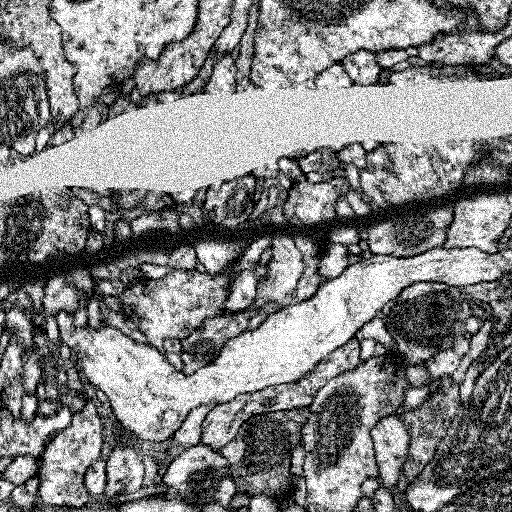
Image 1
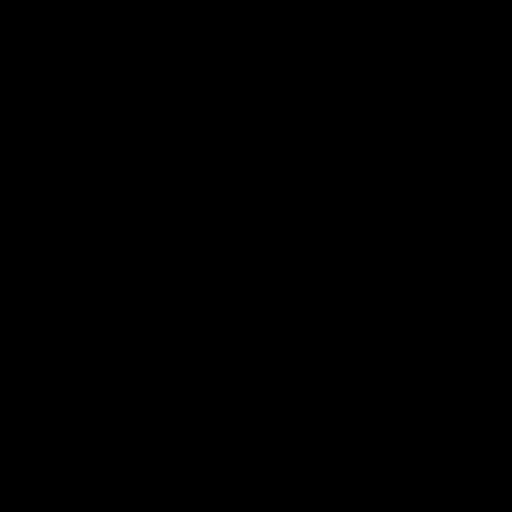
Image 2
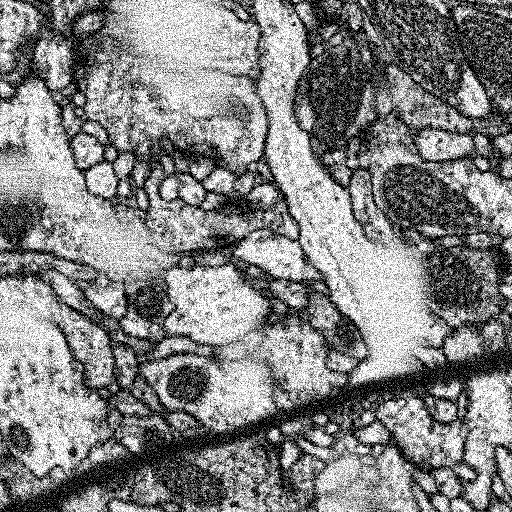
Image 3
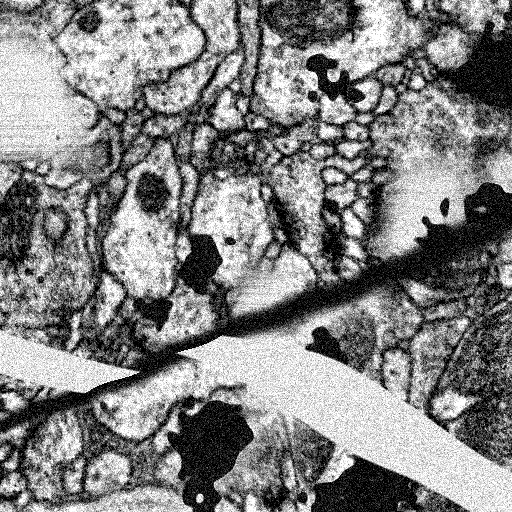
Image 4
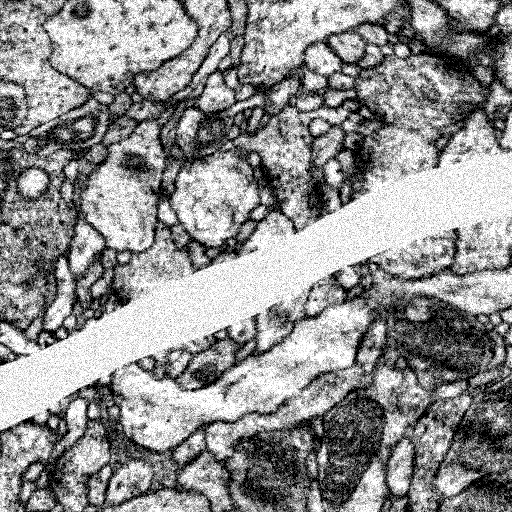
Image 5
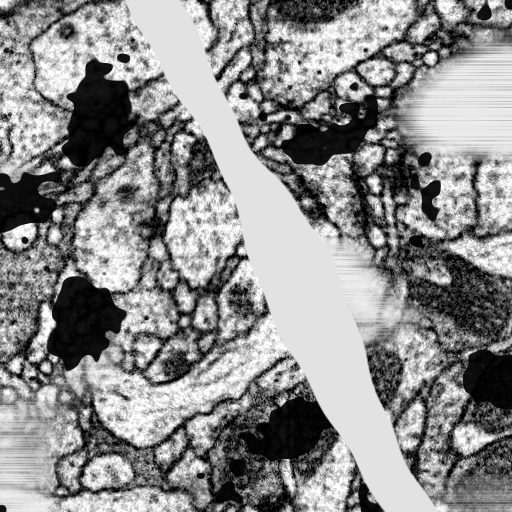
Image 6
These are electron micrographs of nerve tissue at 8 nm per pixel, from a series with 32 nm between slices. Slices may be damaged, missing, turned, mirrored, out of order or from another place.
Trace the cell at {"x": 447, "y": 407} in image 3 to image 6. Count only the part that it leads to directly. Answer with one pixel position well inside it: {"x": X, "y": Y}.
{"x": 70, "y": 469}

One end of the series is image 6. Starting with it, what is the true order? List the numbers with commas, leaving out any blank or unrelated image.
6, 5, 4, 3, 1

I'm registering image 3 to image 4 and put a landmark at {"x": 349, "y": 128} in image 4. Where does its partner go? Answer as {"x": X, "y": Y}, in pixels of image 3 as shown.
{"x": 121, "y": 167}

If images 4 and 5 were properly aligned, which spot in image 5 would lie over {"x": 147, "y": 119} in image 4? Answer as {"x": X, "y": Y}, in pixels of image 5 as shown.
{"x": 134, "y": 104}

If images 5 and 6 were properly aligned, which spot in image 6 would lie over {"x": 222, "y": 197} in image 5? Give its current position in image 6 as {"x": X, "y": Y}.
{"x": 212, "y": 227}

